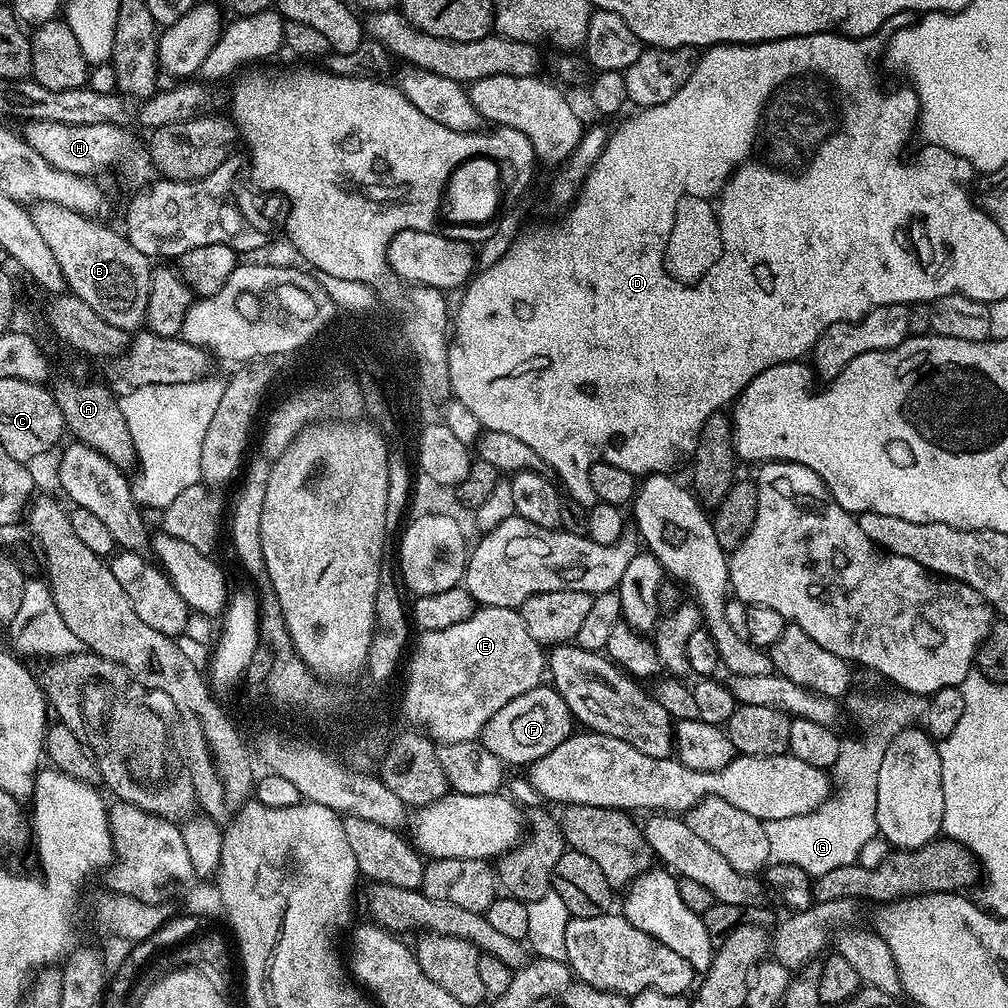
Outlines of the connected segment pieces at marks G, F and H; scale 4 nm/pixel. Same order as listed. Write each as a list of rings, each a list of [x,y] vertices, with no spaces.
[[[870,679],[872,680],[866,680],[860,686],[858,684],[855,687],[854,696],[856,692],[856,704],[859,710],[875,721],[874,732],[860,740],[845,739],[841,743],[838,762],[834,769],[835,791],[828,797],[825,804],[818,806],[818,810],[794,818],[778,818],[765,823],[766,838],[770,842],[768,858],[772,864],[789,864],[800,867],[812,878],[822,874],[830,874],[830,870],[838,870],[838,866],[850,866],[857,863],[861,859],[860,855],[863,854],[864,848],[873,837],[876,838],[879,835],[877,830],[877,800],[878,775],[879,769],[882,767],[882,759],[885,757],[889,742],[893,738],[902,730],[915,727],[923,719],[928,709],[928,699],[925,696],[915,695],[913,692],[893,688],[881,679]]]
[[[541,686],[534,690],[526,690],[514,702],[506,702],[490,722],[480,731],[478,740],[494,754],[494,758],[501,760],[505,766],[512,764],[524,764],[530,766],[542,754],[550,754],[554,746],[562,746],[567,736],[573,735],[574,717],[570,706],[551,686]]]
[[[32,120],[29,125],[27,132],[24,132],[28,144],[34,146],[34,150],[38,150],[38,154],[50,162],[50,166],[66,170],[66,174],[96,178],[99,172],[117,168],[128,184],[144,186],[153,179],[152,155],[145,141],[135,136],[135,131],[114,124],[64,125],[62,122],[46,120]]]

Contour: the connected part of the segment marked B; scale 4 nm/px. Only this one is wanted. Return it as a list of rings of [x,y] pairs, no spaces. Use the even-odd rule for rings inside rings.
[[[33,204],[30,208],[34,225],[38,226],[46,244],[50,246],[62,268],[62,274],[67,280],[67,287],[71,295],[82,298],[82,302],[94,310],[94,314],[106,318],[110,326],[118,326],[118,330],[132,334],[145,323],[150,302],[150,286],[152,285],[152,269],[150,257],[142,254],[142,250],[134,250],[130,246],[127,235],[115,232],[107,228],[97,219],[81,215],[80,212],[66,210],[64,206],[57,204]]]

